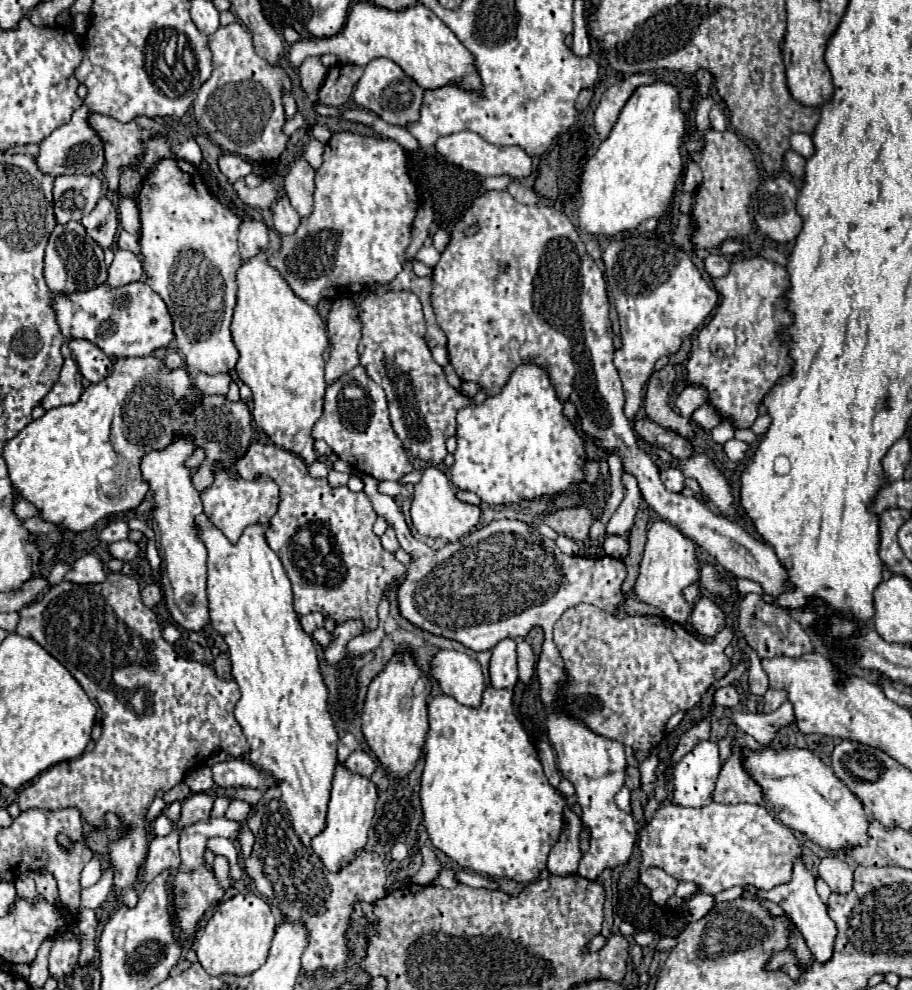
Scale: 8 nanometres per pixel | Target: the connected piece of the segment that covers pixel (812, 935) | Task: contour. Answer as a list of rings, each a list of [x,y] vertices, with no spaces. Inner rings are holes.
[[[796,860],[794,864],[794,874],[792,874],[792,880],[788,884],[782,884],[782,886],[776,886],[772,890],[758,890],[754,886],[740,886],[740,896],[744,892],[750,892],[752,896],[756,898],[766,898],[766,900],[772,900],[776,902],[792,920],[794,924],[798,926],[798,930],[802,932],[810,952],[814,954],[816,962],[820,964],[826,964],[830,958],[832,958],[832,952],[834,952],[834,940],[836,940],[836,924],[834,920],[828,916],[828,910],[826,910],[826,904],[822,904],[822,900],[818,898],[816,894],[816,888],[814,888],[814,876],[808,872],[808,868],[804,866],[802,860]]]

